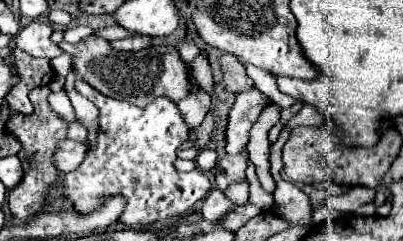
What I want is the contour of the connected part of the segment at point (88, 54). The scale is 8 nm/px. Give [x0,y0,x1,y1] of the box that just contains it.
[60,35,192,107]

